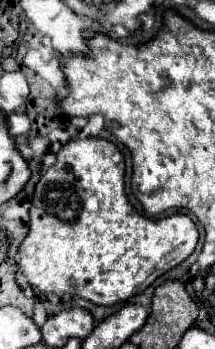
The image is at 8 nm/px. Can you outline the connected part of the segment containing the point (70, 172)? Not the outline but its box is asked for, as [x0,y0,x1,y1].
[18,140,198,306]

